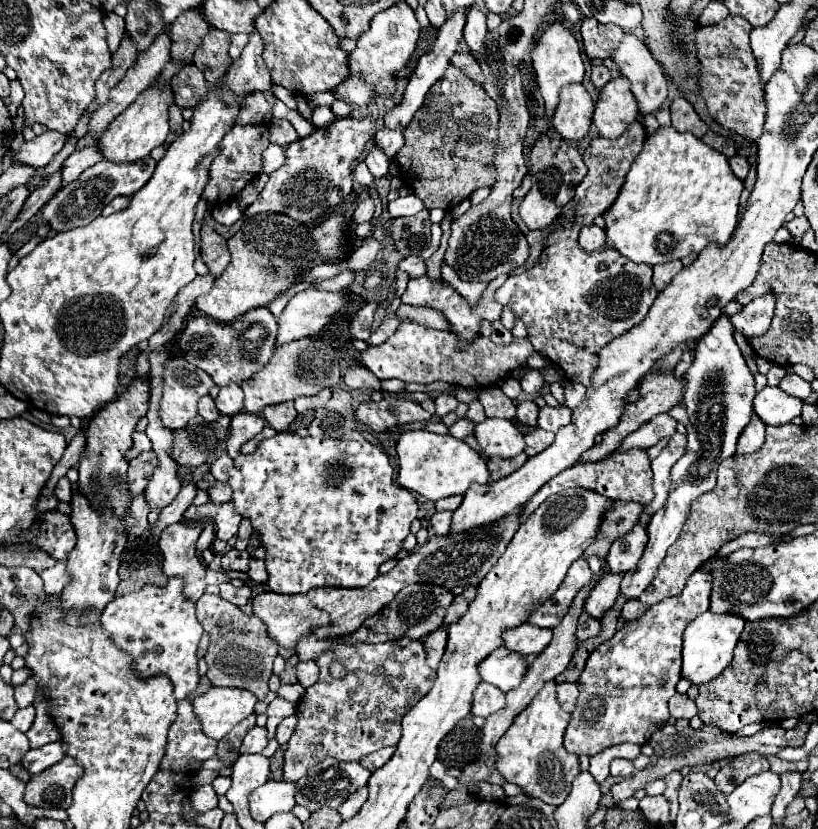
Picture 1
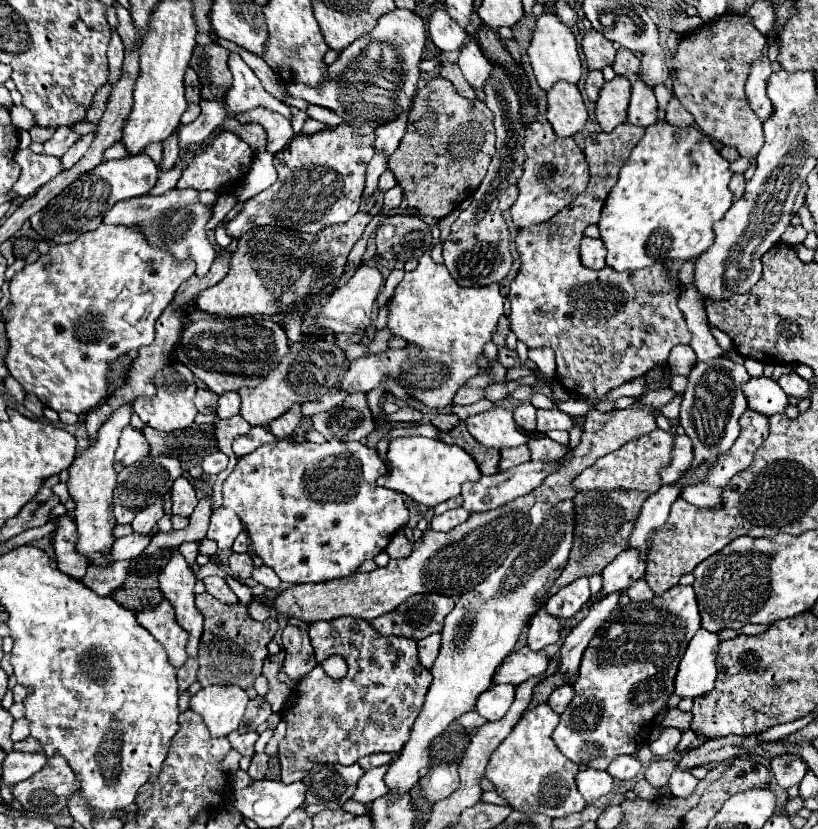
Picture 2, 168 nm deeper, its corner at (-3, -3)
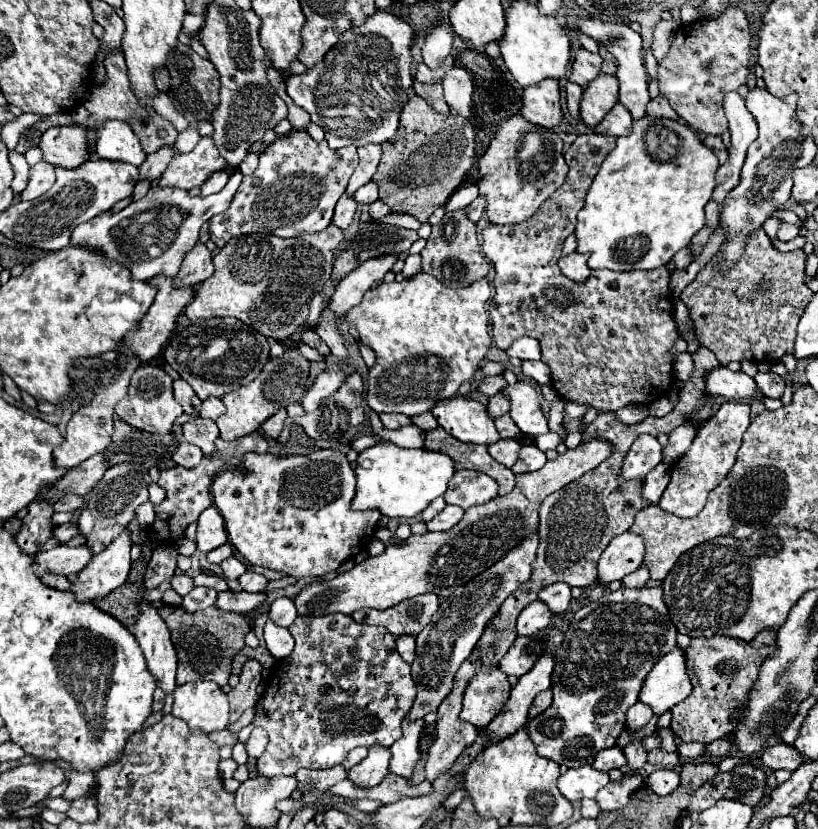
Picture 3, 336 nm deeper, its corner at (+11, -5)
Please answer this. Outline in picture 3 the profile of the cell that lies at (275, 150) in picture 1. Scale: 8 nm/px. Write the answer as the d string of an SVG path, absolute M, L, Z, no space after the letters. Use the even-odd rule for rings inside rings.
M233 172L225 188L207 198L203 196L193 198L187 194L187 190L161 188L159 184L153 182L147 196L143 196L137 202L131 202L121 212L117 214L105 212L77 226L71 232L69 246L79 246L79 248L87 248L87 250L103 254L107 260L113 260L119 266L127 268L135 280L149 280L159 272L167 276L175 276L181 268L185 254L199 240L201 224L211 220L211 216L229 208L229 202L233 200L237 186L241 184L241 178L243 178L241 172ZM155 246L159 248L159 252L151 254L151 248Z

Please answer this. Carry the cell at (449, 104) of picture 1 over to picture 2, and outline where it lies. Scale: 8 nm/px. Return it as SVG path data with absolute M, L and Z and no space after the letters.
M437 76L413 98L407 132L397 150L389 156L389 170L395 174L411 208L423 216L441 220L463 200L473 196L487 174L493 154L493 112L481 100L459 96L449 80Z

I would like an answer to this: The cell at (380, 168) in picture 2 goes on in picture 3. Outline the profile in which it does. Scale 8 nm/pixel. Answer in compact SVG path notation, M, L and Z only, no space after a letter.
M343 194L343 198L337 202L337 208L335 208L331 224L335 224L337 228L345 230L351 224L355 210L357 210L357 202L353 202L353 198L349 198L347 194Z

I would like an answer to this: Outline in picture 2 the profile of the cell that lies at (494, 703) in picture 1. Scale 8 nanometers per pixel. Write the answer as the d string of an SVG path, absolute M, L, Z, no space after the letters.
M511 684L491 686L487 692L479 696L475 710L487 720L501 720L513 704L513 696L515 688L511 688Z

